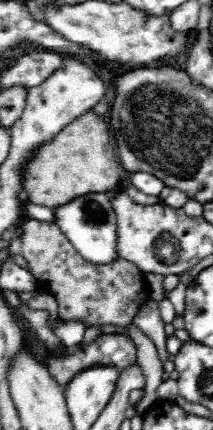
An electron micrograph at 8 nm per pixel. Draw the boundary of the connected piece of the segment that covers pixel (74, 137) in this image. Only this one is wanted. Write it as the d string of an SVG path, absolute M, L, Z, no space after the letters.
M93 109L86 110L81 116L74 118L64 129L61 129L50 141L38 147L34 155L26 161L26 166L21 167L22 187L28 195L28 201L54 209L72 201L87 193L113 193L124 185L124 179L120 179L122 169L118 163L118 157L114 155L114 142L107 116L96 114Z

